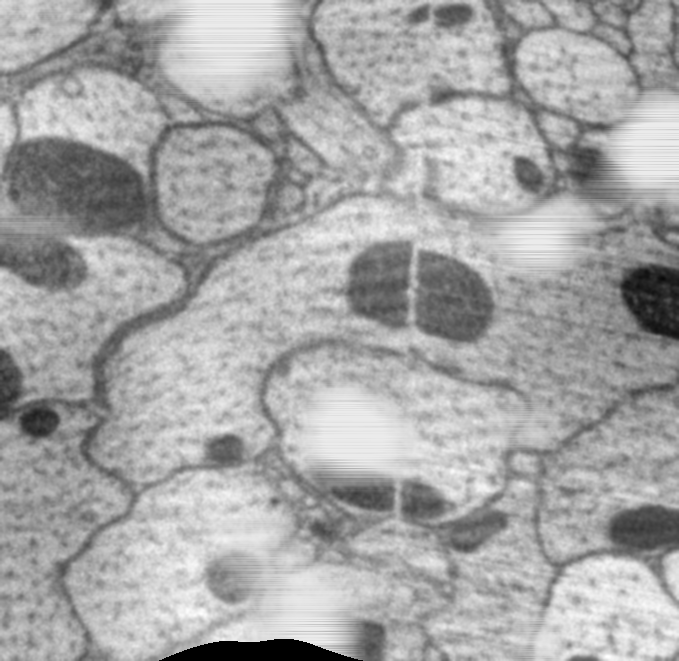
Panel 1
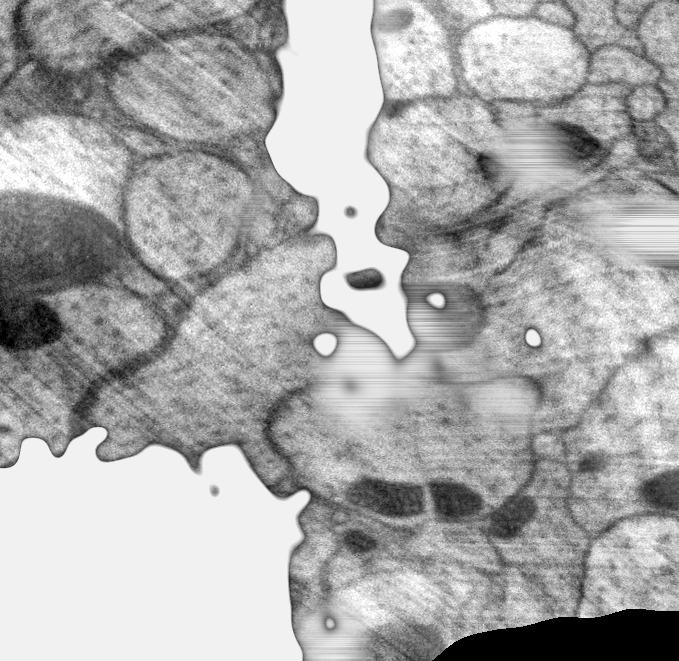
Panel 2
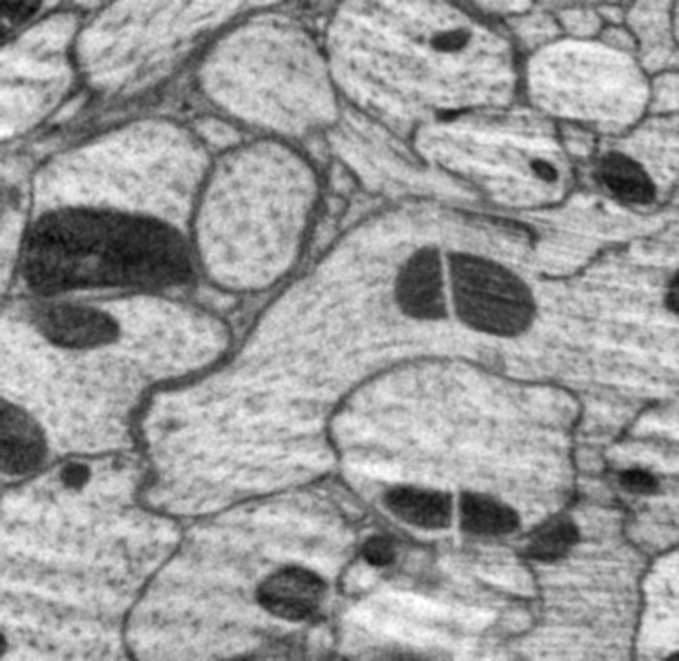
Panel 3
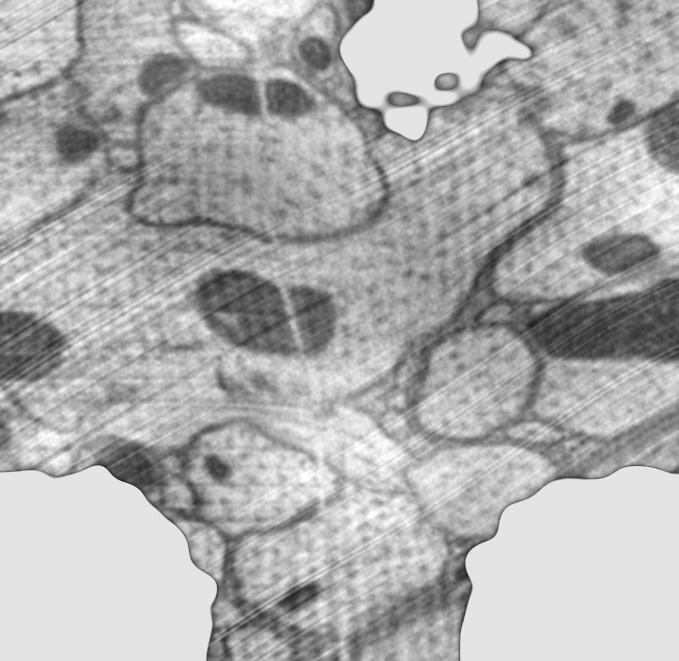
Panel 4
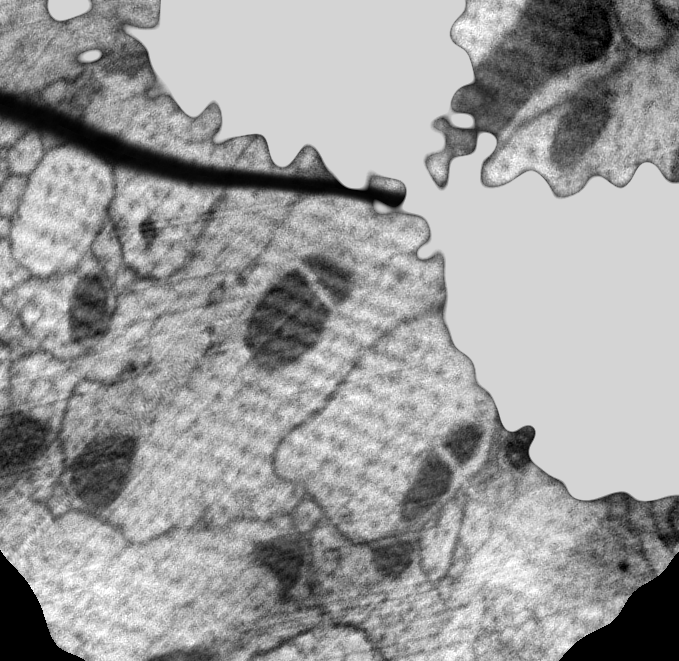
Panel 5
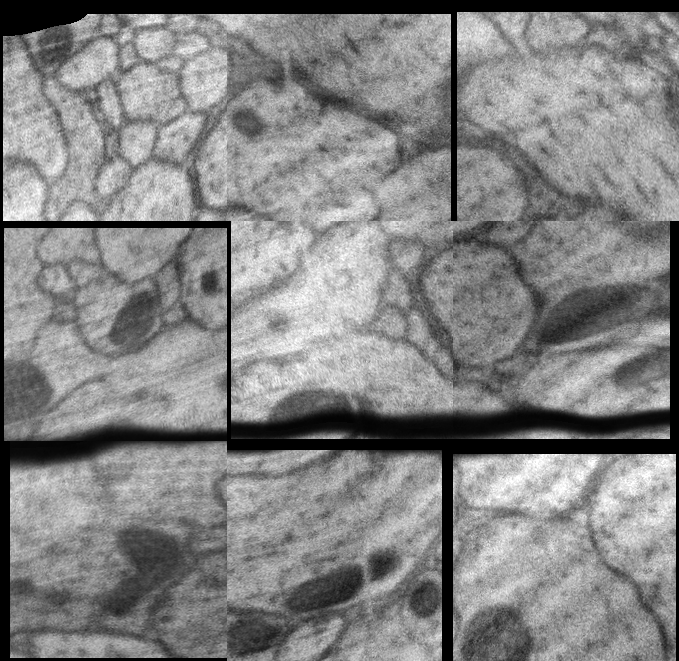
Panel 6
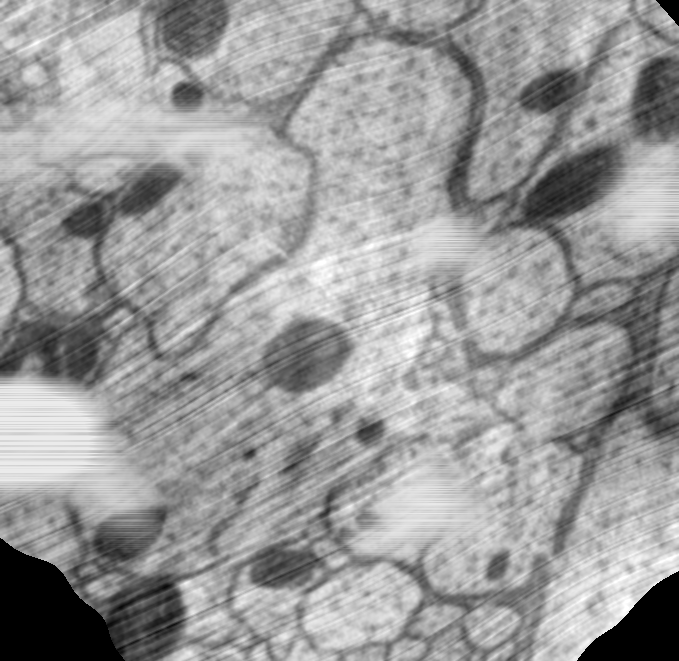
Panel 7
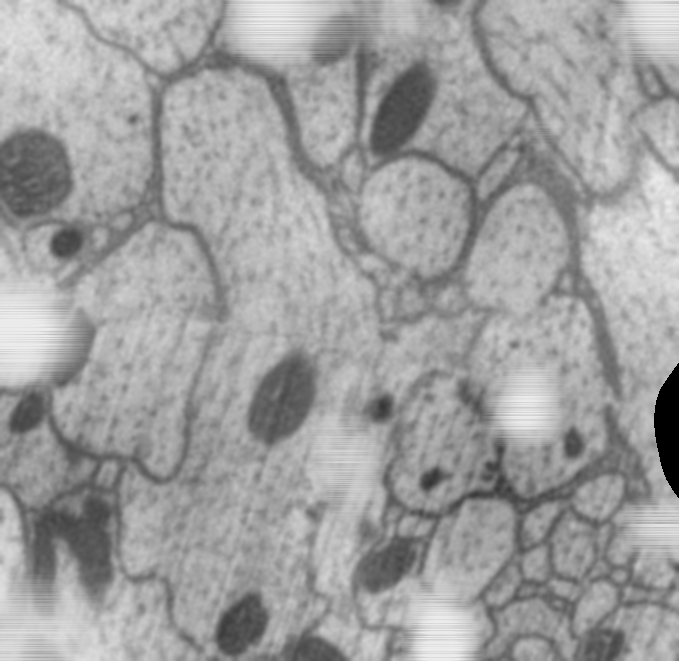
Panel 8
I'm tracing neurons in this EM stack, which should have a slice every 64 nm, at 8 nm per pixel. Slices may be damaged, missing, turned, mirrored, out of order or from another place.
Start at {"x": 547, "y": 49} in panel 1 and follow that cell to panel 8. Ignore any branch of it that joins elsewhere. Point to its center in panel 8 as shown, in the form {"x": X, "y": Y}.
{"x": 470, "y": 547}

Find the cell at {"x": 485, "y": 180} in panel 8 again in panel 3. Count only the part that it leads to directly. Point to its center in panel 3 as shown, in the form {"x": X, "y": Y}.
{"x": 222, "y": 135}

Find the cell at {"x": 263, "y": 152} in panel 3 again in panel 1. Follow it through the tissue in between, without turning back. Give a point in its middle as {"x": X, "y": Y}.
{"x": 212, "y": 182}

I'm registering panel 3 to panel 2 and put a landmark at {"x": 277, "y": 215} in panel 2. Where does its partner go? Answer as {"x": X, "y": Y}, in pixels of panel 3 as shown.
{"x": 334, "y": 208}

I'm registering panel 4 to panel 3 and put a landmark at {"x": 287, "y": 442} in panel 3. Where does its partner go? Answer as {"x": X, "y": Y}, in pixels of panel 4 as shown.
{"x": 428, "y": 177}

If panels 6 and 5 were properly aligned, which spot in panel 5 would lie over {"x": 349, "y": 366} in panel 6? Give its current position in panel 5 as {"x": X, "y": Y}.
{"x": 295, "y": 245}

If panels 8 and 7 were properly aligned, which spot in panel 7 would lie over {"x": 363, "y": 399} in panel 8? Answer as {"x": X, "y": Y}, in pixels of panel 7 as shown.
{"x": 361, "y": 411}

